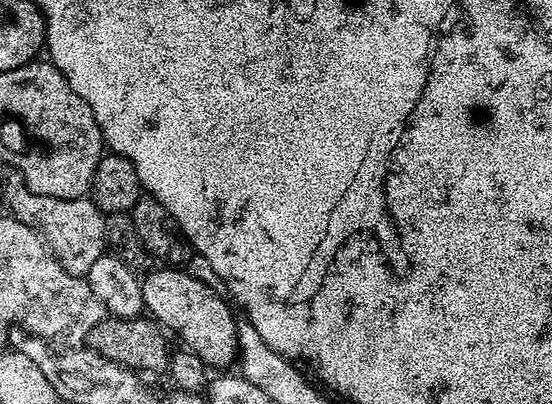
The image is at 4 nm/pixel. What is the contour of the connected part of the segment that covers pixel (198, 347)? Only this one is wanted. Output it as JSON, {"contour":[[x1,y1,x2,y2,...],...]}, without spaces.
{"contour":[[160,268,149,273,143,279,144,304,147,313,165,331,176,330,176,334,181,338,183,345,191,350,205,367,208,366,228,366,238,358,238,322,232,319,232,310,220,299,219,293,208,289,203,281,191,278,188,274,183,274,180,268]]}

